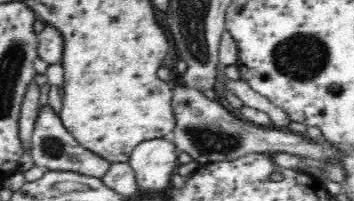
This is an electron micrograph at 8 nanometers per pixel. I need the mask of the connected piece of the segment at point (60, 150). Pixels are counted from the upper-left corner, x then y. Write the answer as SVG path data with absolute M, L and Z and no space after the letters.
M47 104L37 111L33 129L31 156L36 166L44 170L73 171L90 177L101 178L110 169L111 163L93 151L82 147L68 129L64 127L58 113Z

